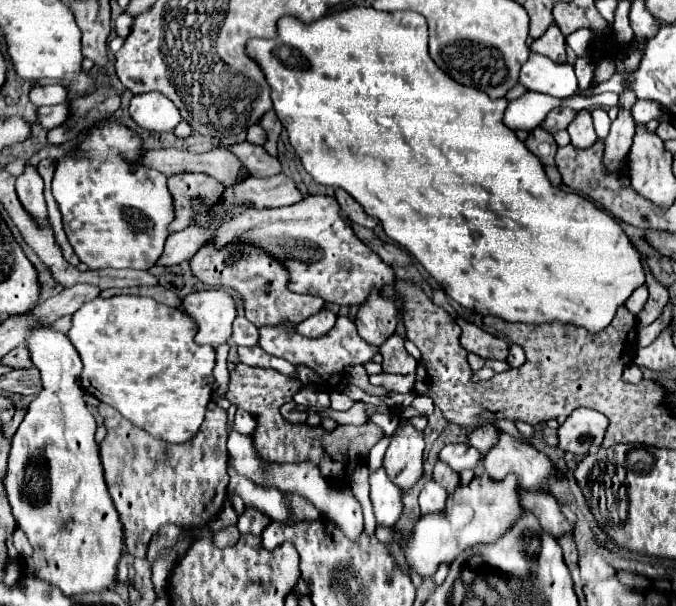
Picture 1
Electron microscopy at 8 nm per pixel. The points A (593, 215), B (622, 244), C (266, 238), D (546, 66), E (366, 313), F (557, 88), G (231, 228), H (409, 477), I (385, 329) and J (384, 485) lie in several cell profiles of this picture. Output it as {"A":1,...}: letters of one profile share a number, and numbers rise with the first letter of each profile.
{"A":1,"B":1,"C":2,"D":3,"E":4,"F":3,"G":2,"H":5,"I":4,"J":6}

